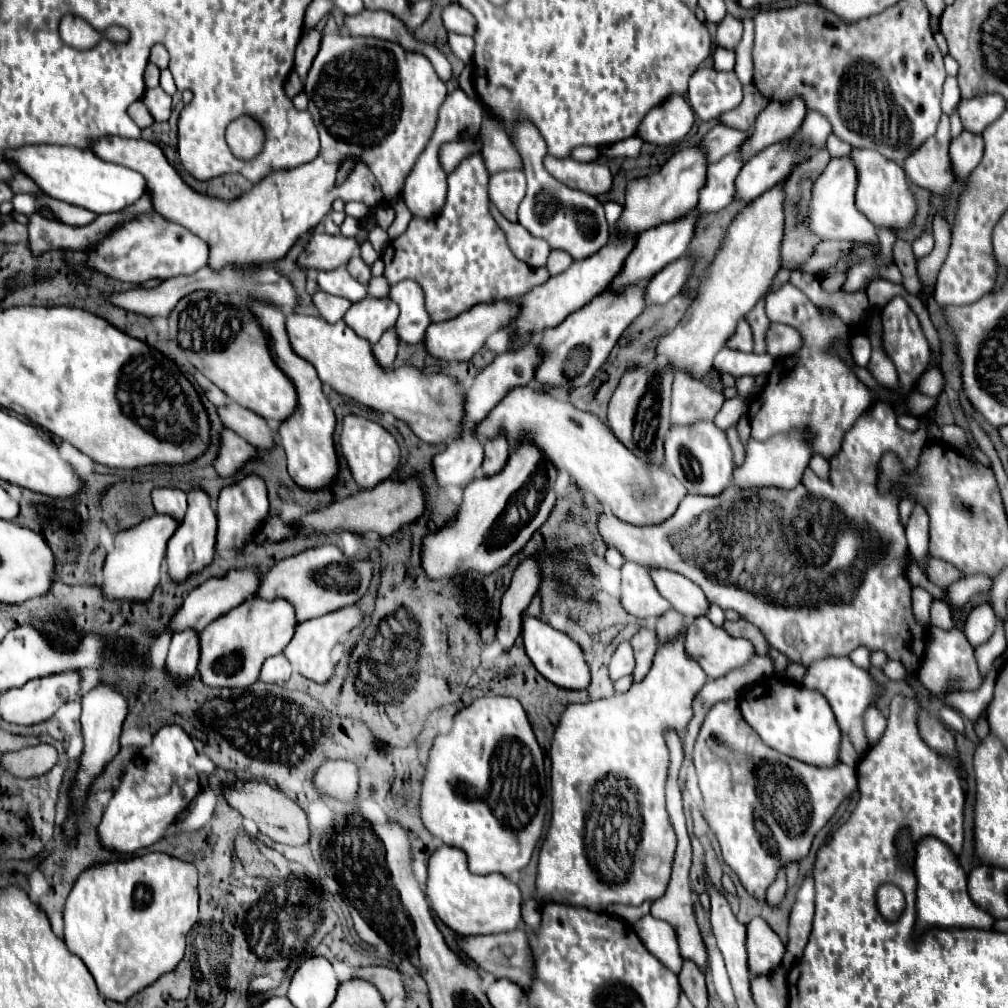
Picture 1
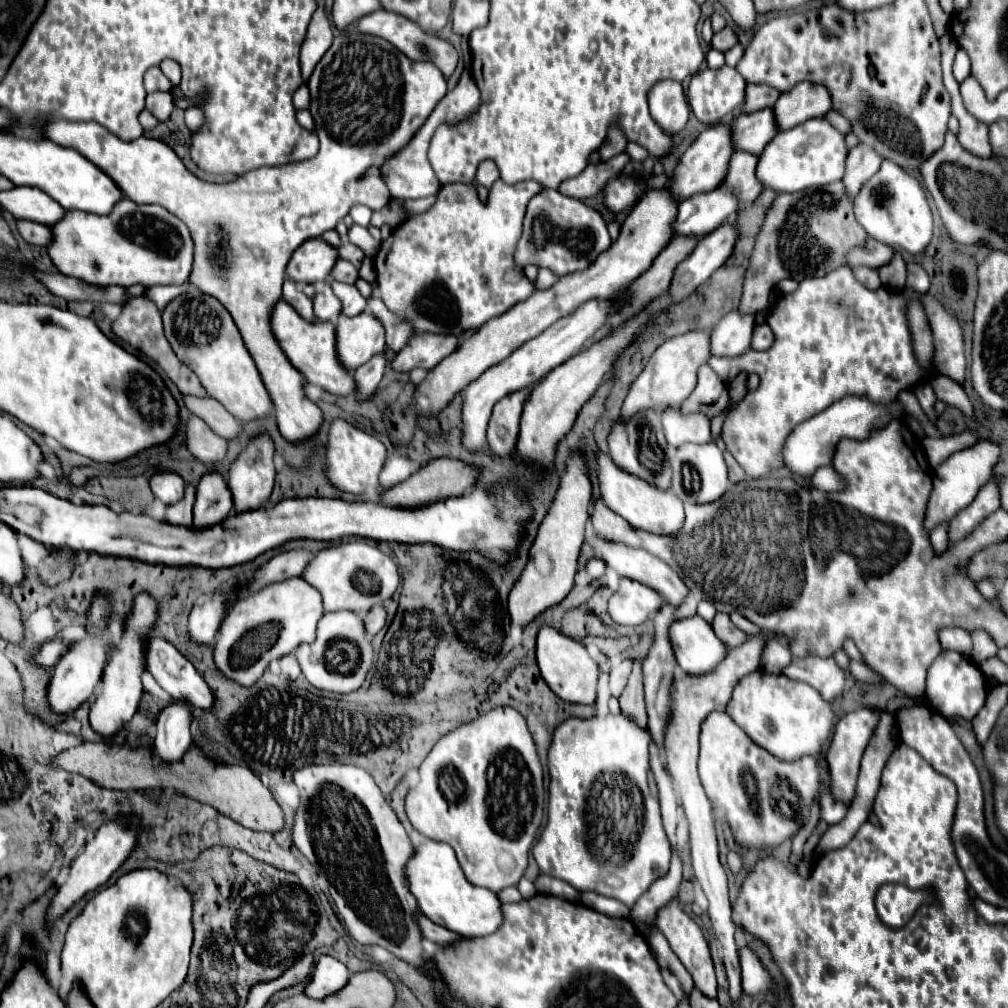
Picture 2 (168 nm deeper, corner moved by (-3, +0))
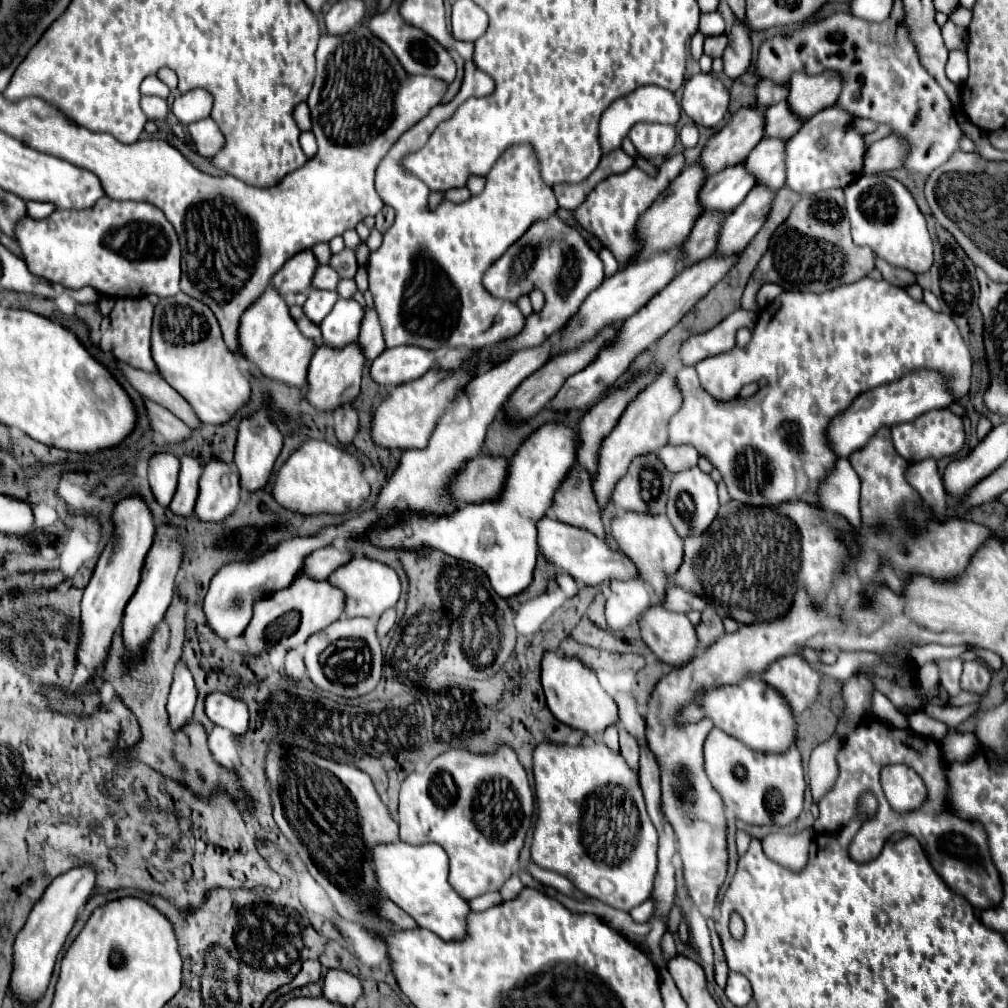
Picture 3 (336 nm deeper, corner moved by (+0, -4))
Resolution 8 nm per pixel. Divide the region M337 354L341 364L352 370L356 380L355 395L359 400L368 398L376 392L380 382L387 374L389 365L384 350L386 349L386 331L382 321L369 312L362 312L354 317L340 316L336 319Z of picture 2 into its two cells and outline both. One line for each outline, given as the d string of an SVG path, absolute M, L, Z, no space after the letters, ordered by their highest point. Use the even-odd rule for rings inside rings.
M369 312L336 319L337 354L347 370L354 370L386 349L382 321Z
M381 352L374 357L370 357L369 361L357 369L353 370L353 375L356 380L355 395L359 400L368 398L376 392L380 382L387 374L386 367L389 365L385 353Z

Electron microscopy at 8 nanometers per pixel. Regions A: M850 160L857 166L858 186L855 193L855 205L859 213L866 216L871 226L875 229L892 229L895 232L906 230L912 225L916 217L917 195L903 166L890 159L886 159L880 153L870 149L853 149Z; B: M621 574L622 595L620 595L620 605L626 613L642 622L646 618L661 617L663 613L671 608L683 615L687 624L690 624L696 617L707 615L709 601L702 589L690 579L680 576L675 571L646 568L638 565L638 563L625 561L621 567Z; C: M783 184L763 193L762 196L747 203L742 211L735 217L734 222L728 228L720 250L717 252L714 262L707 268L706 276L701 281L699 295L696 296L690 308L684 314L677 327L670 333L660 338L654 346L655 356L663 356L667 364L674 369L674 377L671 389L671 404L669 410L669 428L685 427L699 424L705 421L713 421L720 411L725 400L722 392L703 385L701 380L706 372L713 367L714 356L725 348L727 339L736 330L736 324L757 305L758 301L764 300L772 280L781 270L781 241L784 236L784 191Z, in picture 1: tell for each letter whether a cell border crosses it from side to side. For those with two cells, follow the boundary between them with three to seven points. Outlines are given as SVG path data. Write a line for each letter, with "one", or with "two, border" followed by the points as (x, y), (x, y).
A: one
B: two, border (647, 568), (646, 572), (654, 587), (669, 602), (671, 607)
C: two, border (675, 372), (682, 371), (692, 379), (700, 380)

